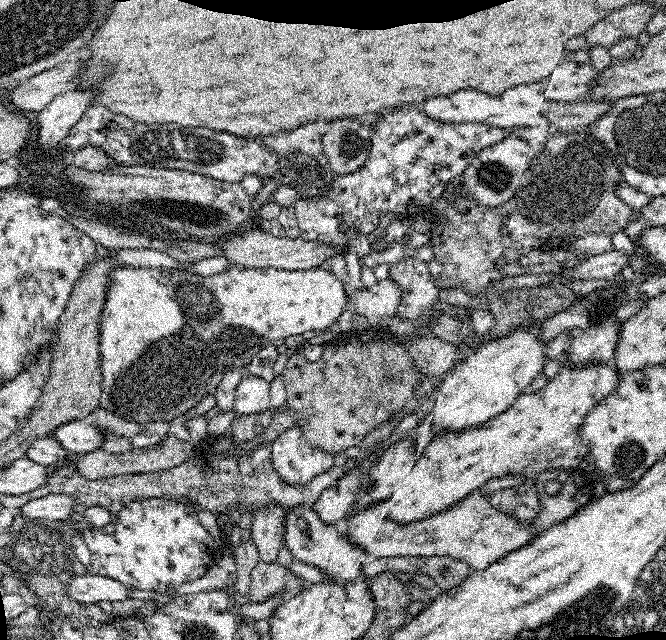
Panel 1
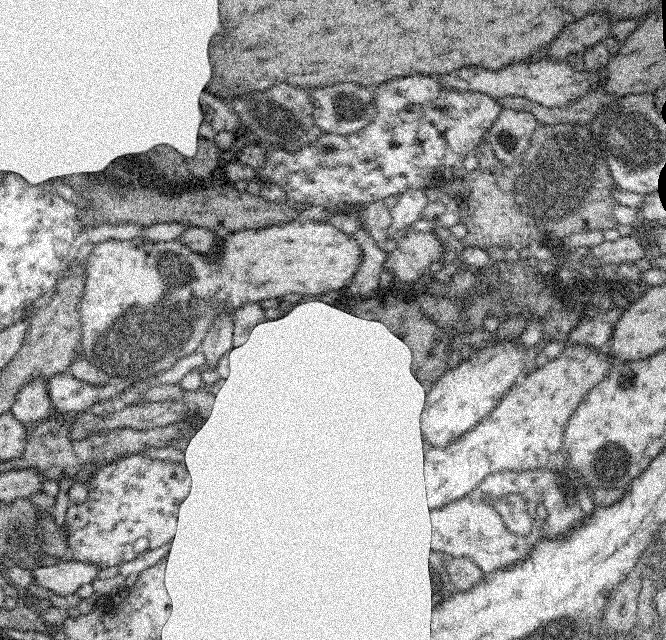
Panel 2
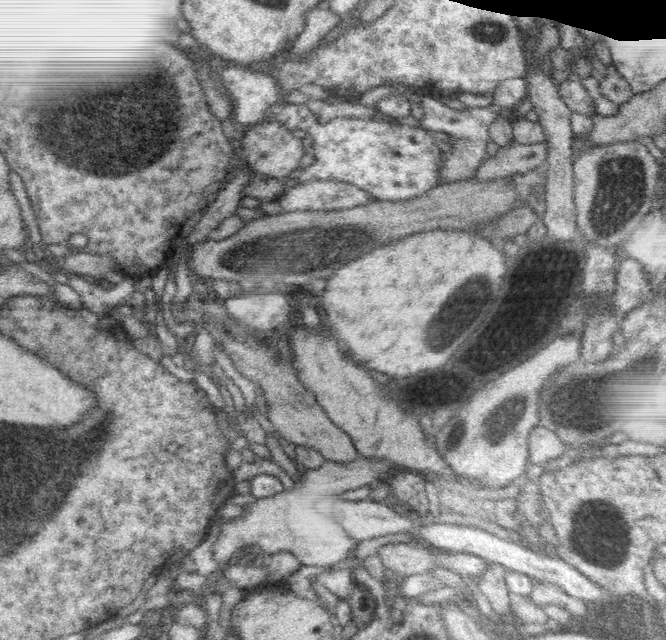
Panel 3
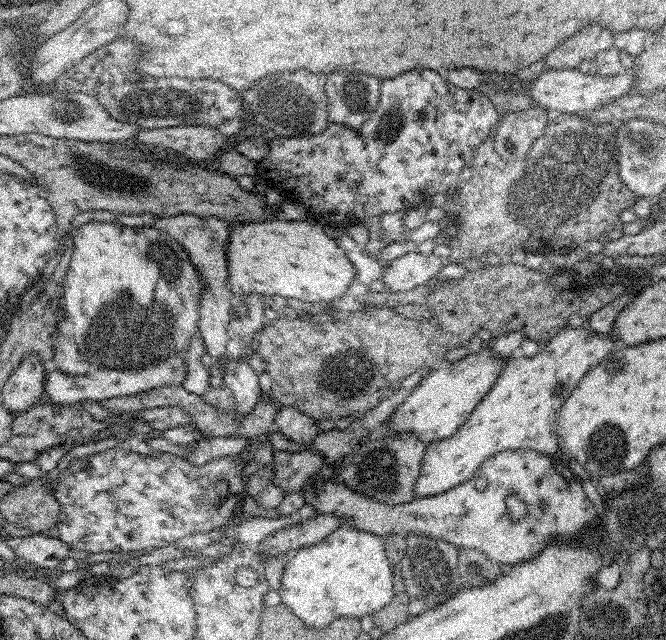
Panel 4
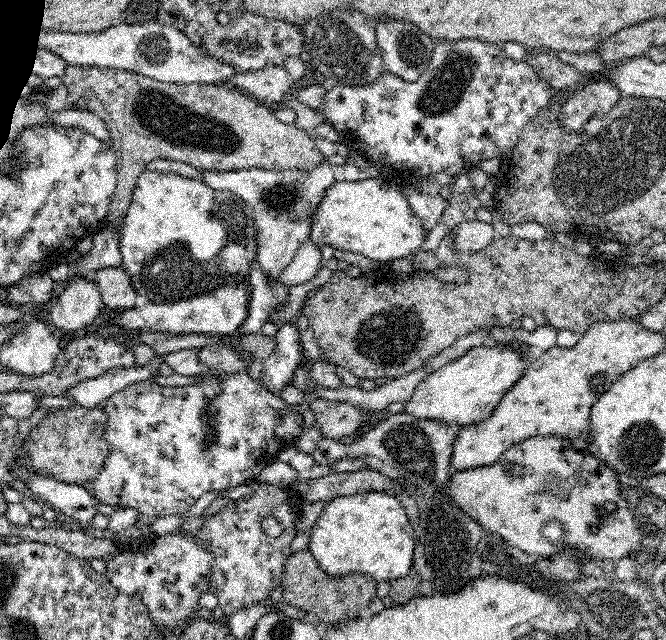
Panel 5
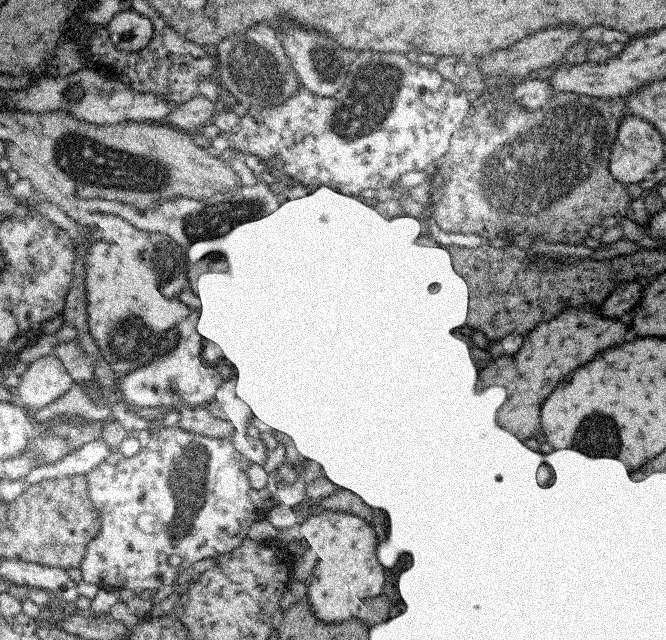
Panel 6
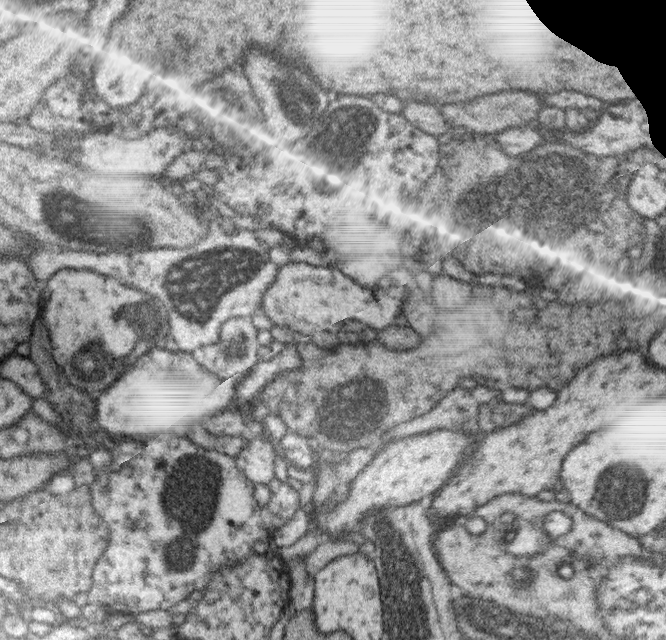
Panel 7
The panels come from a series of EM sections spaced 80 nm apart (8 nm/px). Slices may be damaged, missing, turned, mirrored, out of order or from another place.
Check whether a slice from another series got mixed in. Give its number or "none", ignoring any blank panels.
3

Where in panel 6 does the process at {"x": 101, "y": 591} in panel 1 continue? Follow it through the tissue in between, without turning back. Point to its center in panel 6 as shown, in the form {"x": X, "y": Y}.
{"x": 21, "y": 573}

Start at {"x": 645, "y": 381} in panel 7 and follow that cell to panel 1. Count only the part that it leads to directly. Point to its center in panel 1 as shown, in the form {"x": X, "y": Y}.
{"x": 536, "y": 436}

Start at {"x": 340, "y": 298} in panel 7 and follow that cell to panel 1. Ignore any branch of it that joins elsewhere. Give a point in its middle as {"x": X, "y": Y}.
{"x": 170, "y": 339}

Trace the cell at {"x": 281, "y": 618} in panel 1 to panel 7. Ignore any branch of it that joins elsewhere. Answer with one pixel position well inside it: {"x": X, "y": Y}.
{"x": 349, "y": 593}

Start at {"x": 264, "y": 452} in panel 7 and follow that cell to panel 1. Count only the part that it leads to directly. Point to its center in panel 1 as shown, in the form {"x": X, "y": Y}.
{"x": 253, "y": 394}

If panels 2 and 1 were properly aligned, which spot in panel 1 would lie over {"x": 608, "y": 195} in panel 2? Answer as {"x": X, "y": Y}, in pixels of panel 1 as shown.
{"x": 624, "y": 199}

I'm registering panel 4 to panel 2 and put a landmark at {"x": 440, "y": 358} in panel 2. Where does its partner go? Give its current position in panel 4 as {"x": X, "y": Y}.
{"x": 432, "y": 356}

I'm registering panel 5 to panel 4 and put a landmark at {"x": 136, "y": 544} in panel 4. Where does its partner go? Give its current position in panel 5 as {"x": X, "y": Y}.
{"x": 172, "y": 495}

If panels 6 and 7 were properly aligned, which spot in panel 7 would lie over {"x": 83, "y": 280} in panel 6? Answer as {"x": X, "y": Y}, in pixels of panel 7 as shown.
{"x": 46, "y": 308}

